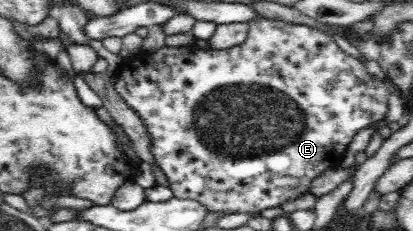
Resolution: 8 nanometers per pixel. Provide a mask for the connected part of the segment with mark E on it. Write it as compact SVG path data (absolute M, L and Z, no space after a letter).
M261 16L248 22L247 38L242 45L228 49L204 49L194 46L187 50L182 46L164 46L152 53L141 51L125 60L119 76L113 81L116 92L140 116L144 130L148 132L150 138L150 154L154 156L154 165L162 169L173 197L198 201L210 212L228 211L228 213L264 211L270 207L278 207L289 199L298 199L307 193L312 179L322 175L326 169L340 167L352 137L360 129L386 117L388 100L392 95L387 80L377 79L368 72L364 63L346 54L327 32L306 24L272 20Z

